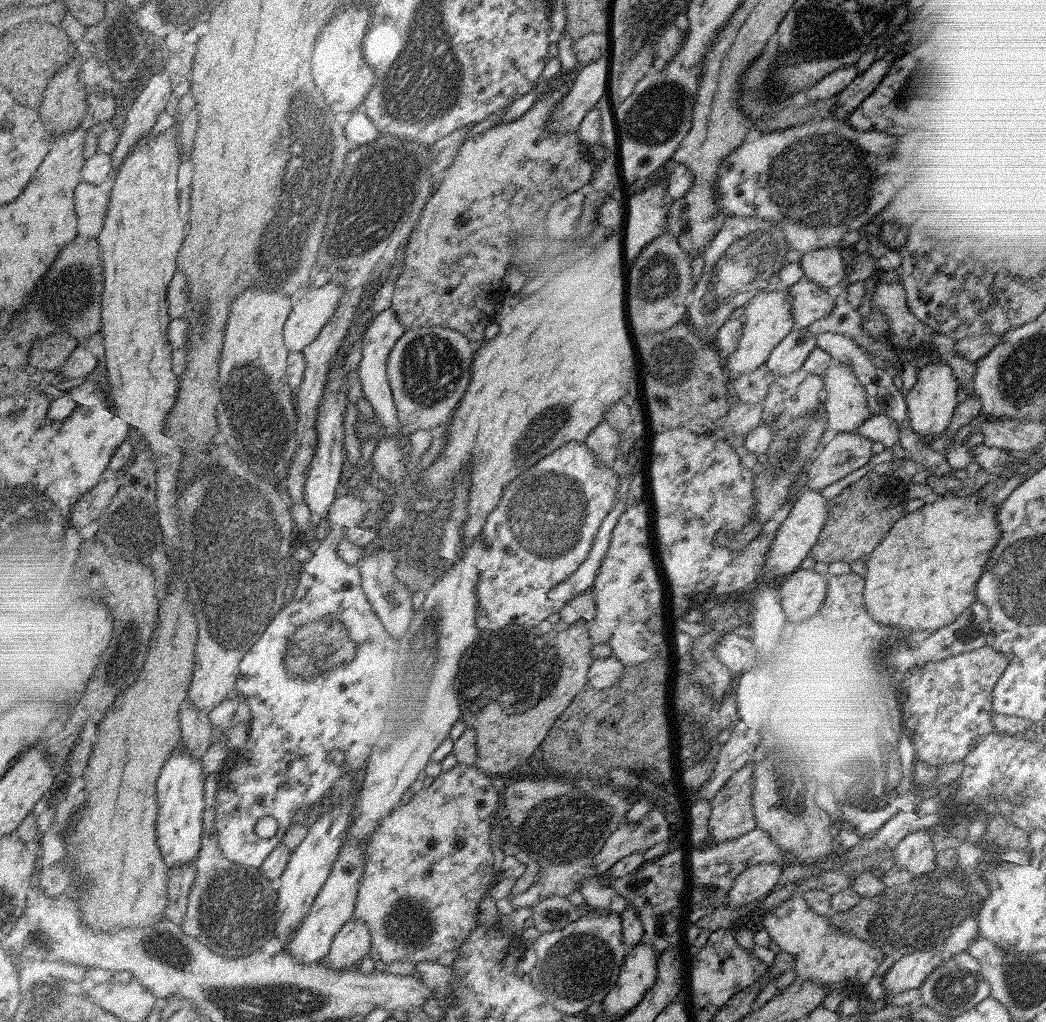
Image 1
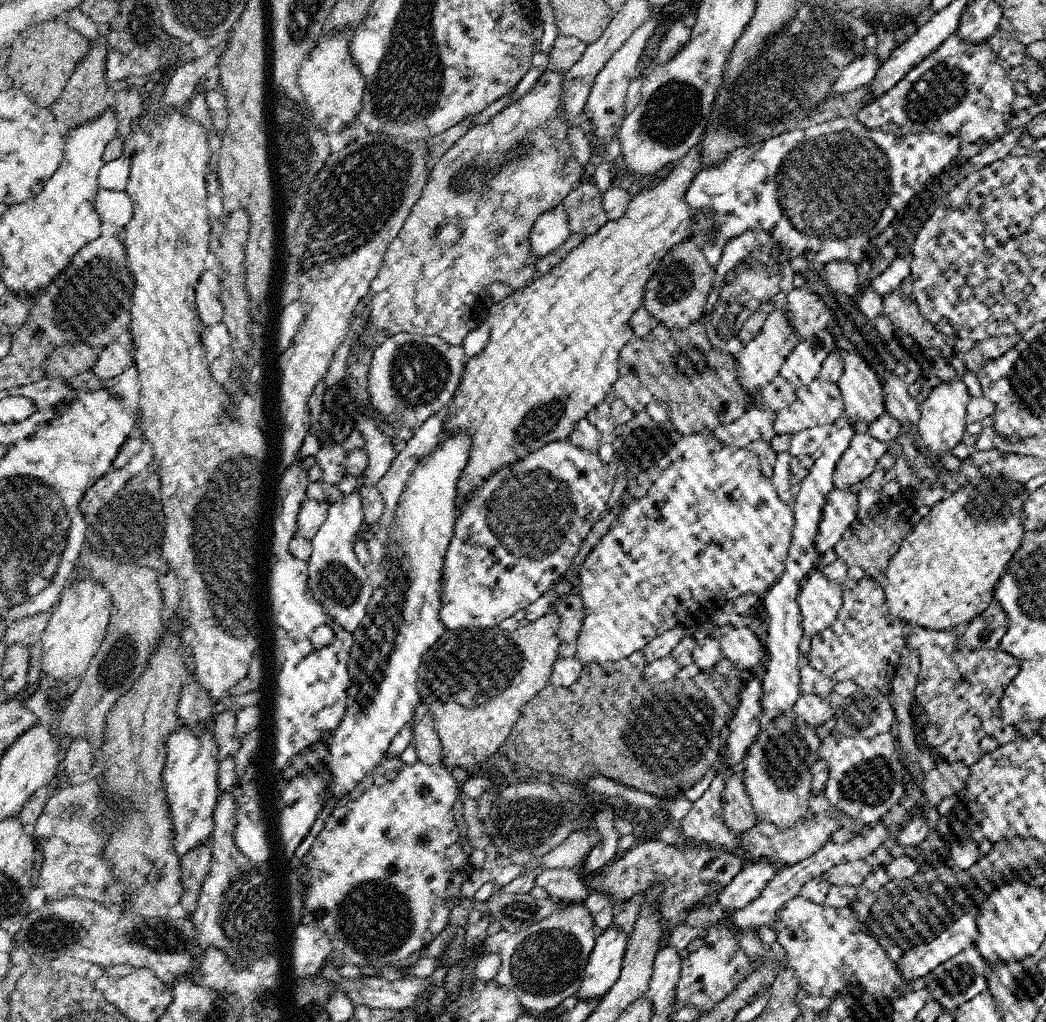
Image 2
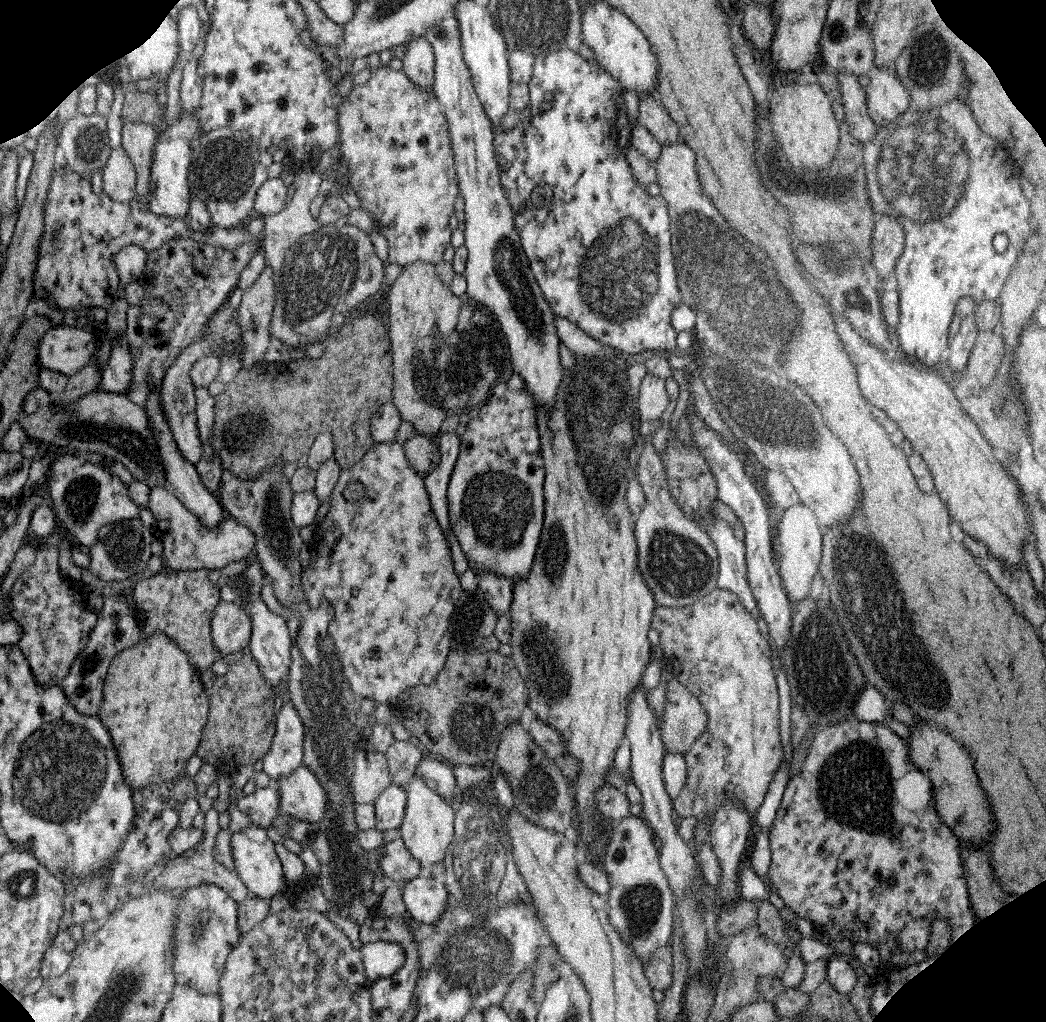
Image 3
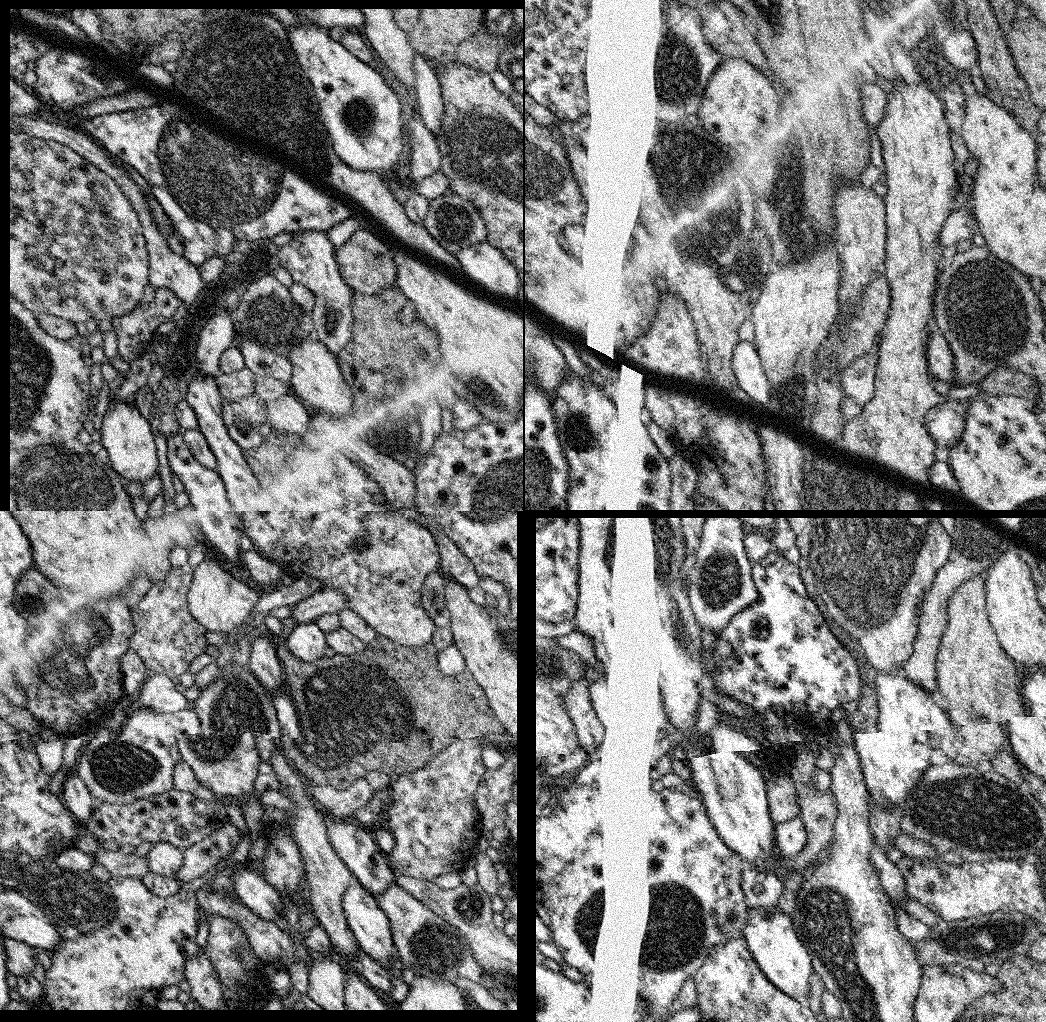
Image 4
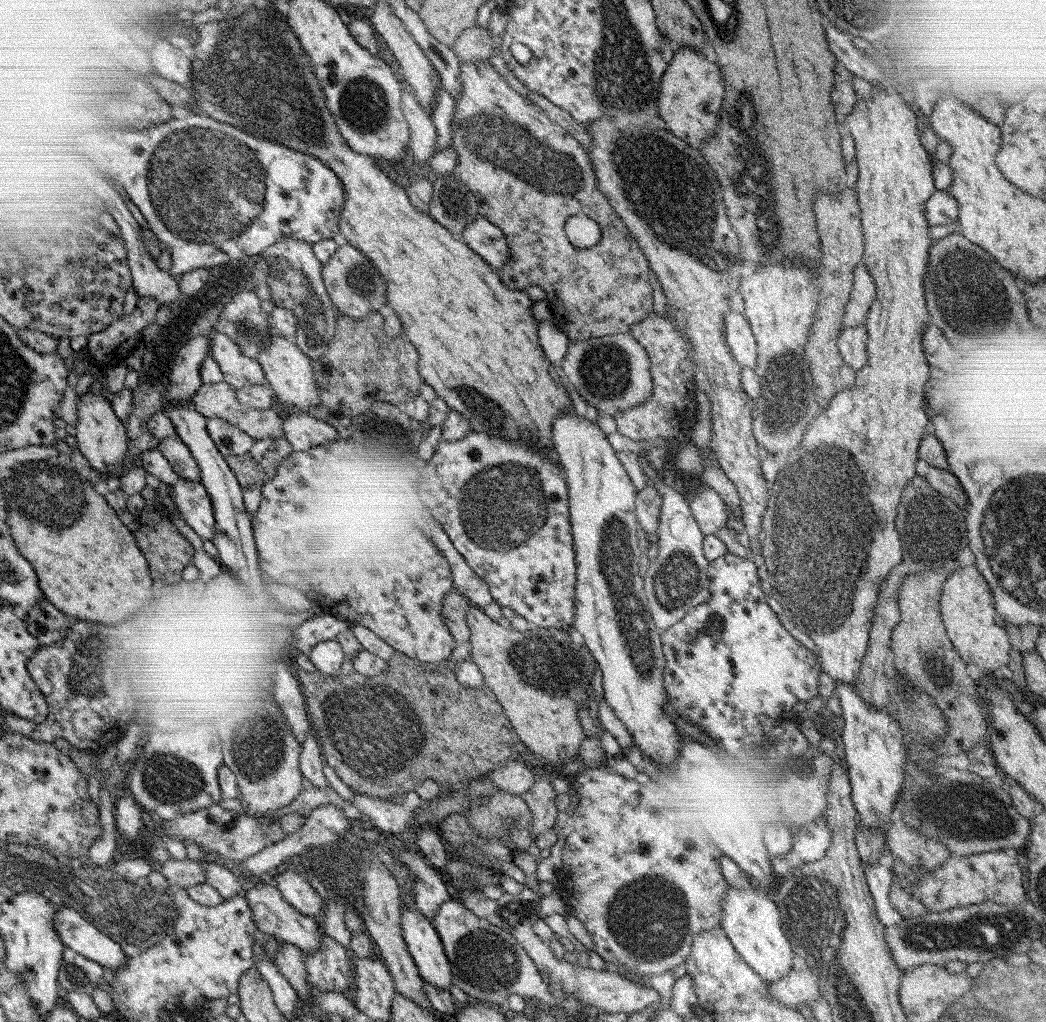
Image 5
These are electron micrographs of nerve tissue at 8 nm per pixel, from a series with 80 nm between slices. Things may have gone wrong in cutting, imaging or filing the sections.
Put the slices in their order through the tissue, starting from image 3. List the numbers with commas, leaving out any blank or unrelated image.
3, 1, 2, 5, 4

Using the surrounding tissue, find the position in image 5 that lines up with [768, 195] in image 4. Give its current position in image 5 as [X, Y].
[741, 180]

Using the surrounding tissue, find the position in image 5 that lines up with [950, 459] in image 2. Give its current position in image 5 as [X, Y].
[92, 459]

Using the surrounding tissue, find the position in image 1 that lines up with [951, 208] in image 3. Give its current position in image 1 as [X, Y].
[10, 498]

